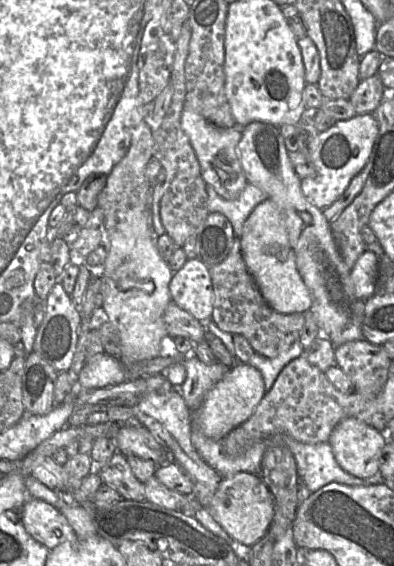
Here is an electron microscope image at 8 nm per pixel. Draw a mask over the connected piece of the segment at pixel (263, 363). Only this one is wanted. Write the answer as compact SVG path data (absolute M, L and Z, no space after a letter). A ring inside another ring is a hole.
M296 340L289 349L282 352L275 358L268 358L261 354L254 353L249 358L249 365L257 369L263 378L265 390L269 391L281 370L292 360L303 356L305 350L301 343Z

